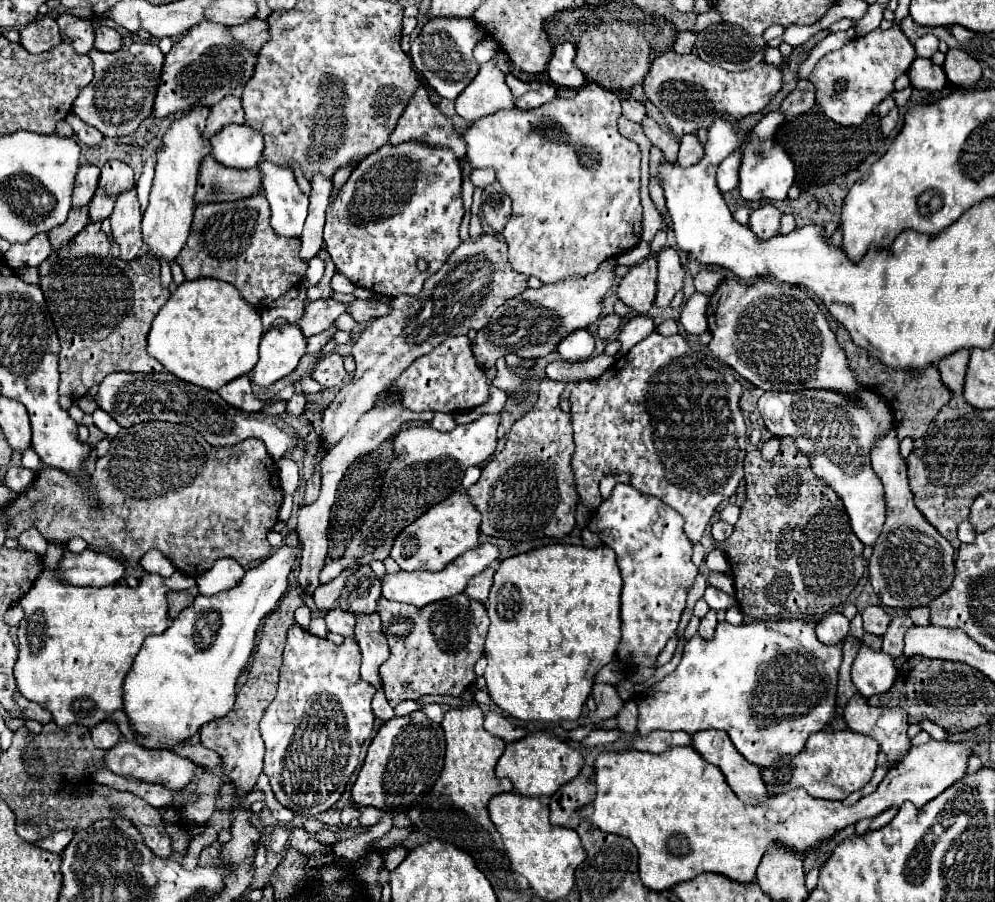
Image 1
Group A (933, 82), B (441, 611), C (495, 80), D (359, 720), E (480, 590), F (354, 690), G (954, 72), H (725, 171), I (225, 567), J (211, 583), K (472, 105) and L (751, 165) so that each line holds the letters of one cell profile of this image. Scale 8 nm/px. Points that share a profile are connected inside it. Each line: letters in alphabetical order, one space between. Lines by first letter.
A
B
C K
D F
E
G
H
I J
L

